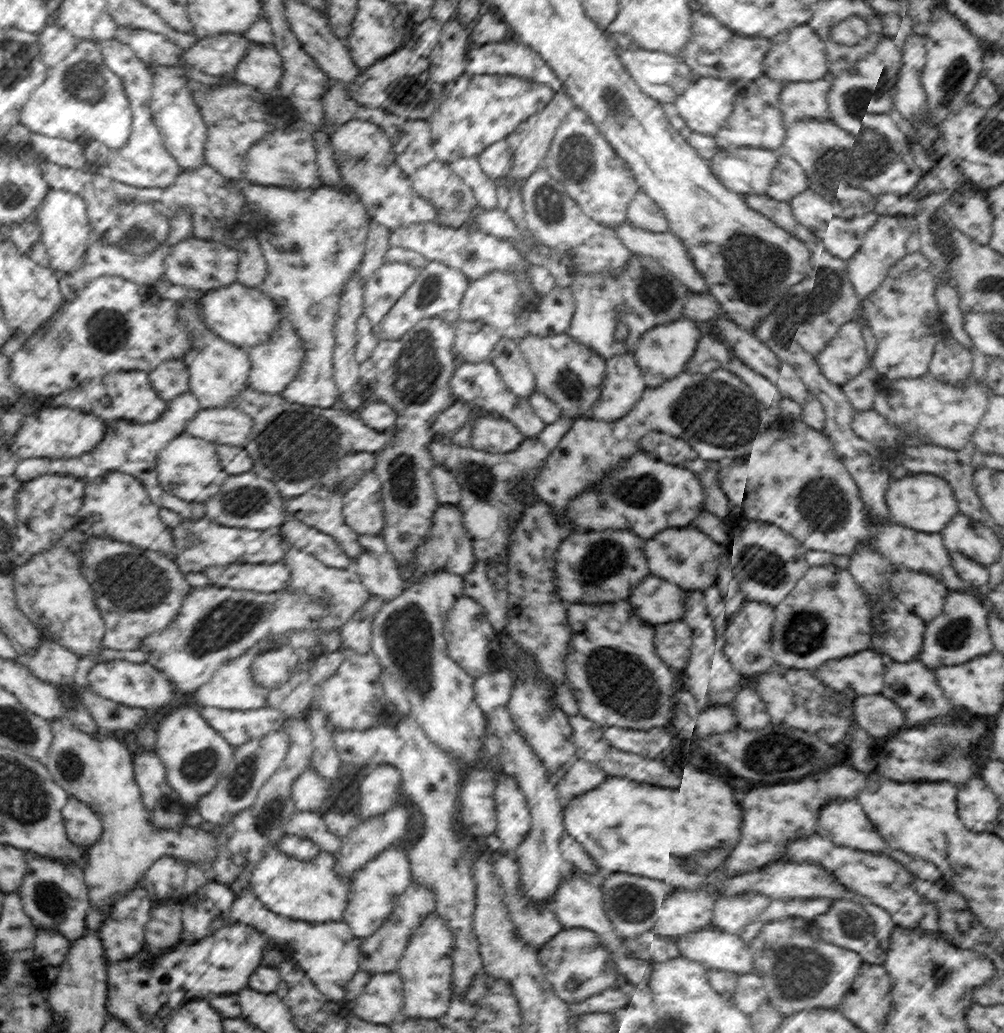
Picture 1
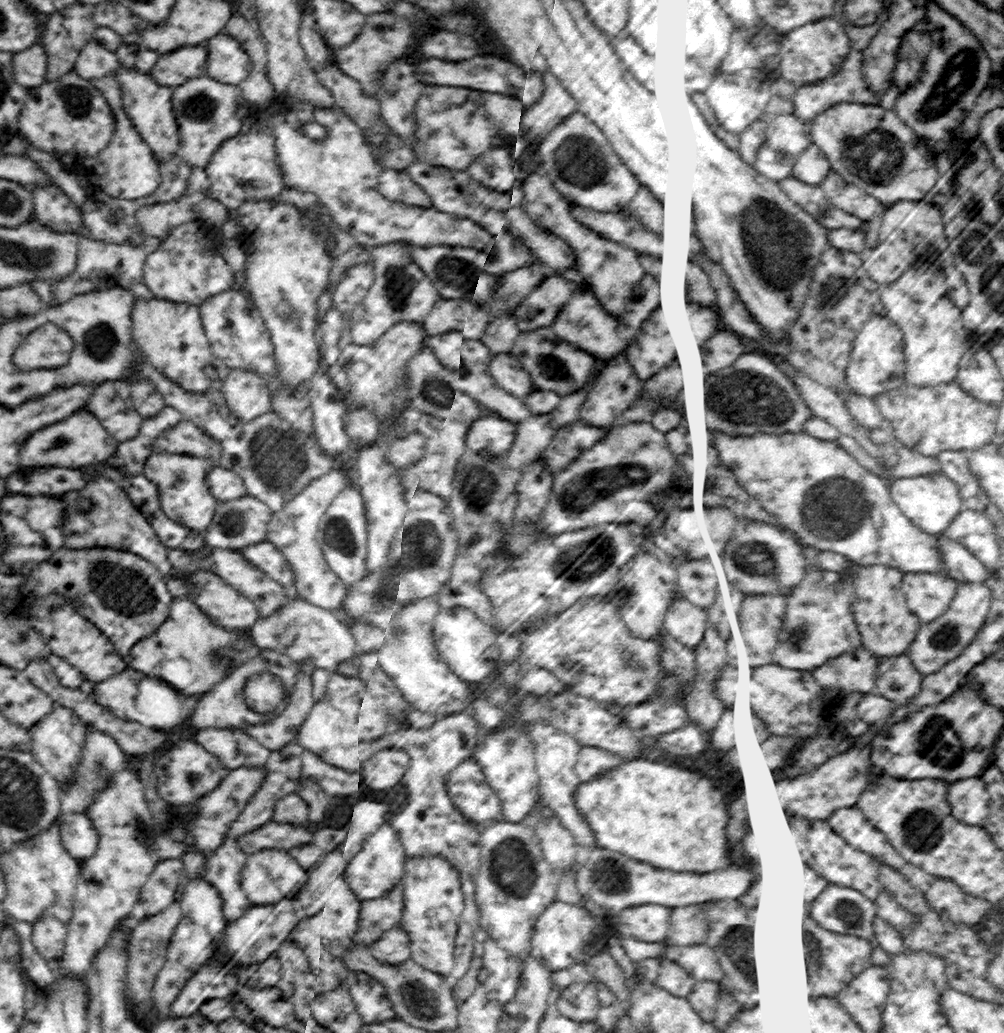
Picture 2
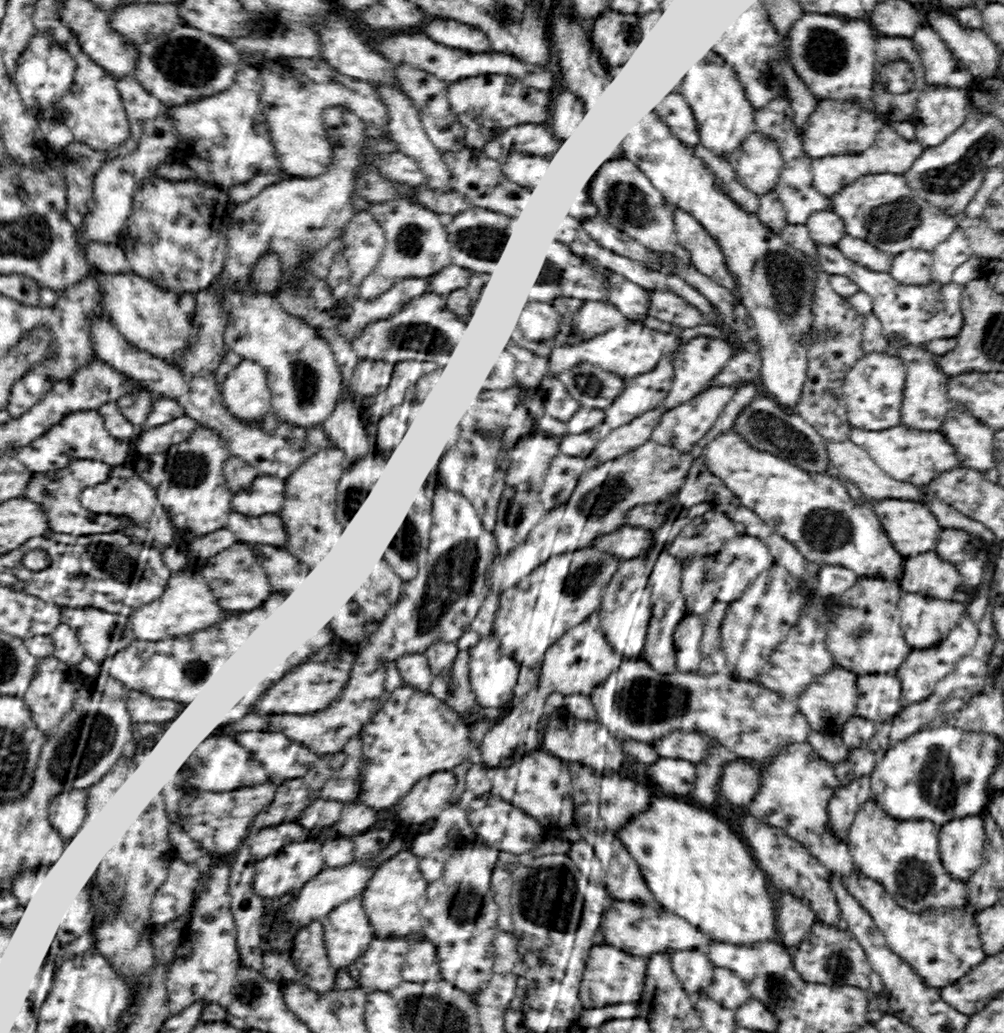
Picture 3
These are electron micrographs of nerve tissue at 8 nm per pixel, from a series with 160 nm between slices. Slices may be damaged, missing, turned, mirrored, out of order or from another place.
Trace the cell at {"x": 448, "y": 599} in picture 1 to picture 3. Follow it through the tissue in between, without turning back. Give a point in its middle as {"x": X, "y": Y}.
{"x": 455, "y": 690}

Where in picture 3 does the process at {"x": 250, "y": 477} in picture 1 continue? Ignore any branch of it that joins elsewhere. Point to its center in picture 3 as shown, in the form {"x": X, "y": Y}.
{"x": 265, "y": 496}

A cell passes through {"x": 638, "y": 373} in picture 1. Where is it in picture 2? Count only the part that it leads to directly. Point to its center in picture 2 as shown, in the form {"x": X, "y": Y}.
{"x": 617, "y": 387}

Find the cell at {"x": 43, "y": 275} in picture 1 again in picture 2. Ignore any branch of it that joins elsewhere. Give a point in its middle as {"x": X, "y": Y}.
{"x": 15, "y": 303}

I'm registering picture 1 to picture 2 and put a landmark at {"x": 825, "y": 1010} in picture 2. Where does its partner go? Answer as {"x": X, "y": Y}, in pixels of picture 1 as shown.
{"x": 821, "y": 1020}

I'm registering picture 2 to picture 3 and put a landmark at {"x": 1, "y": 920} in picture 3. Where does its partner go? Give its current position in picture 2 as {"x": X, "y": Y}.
{"x": 14, "y": 939}

